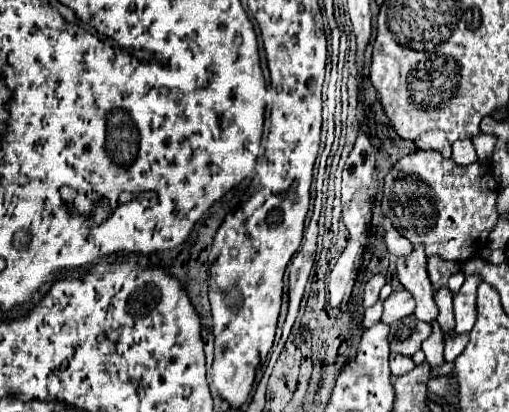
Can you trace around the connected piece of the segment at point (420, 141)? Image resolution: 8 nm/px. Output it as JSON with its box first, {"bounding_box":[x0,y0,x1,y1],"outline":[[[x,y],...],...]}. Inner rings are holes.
{"bounding_box":[415,129,451,157],"outline":[[[429,129],[423,135],[419,135],[415,139],[415,145],[419,149],[435,149],[439,151],[443,157],[451,157],[451,143],[447,141],[445,133],[439,129]]]}

